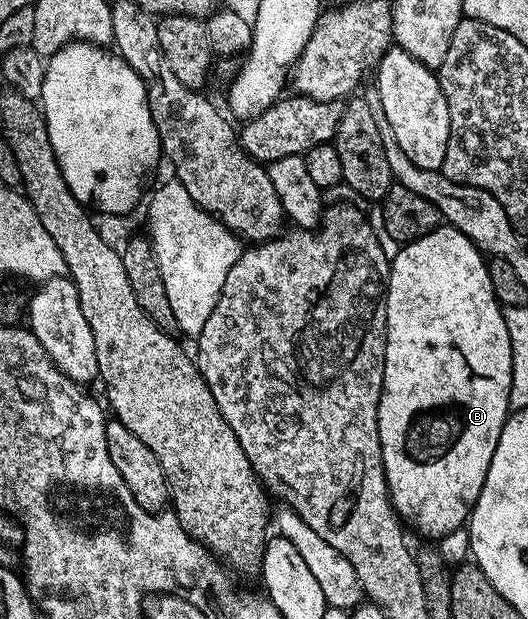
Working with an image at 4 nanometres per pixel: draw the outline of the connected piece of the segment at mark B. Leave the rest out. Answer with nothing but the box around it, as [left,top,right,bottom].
[379,223,511,539]

